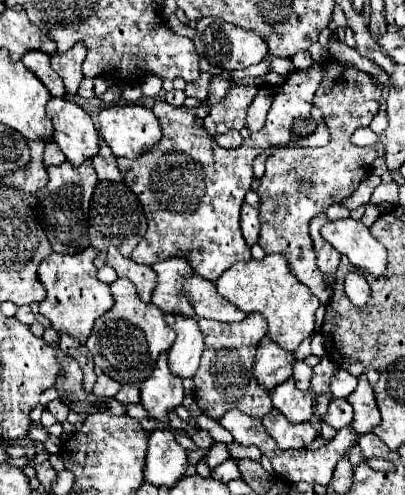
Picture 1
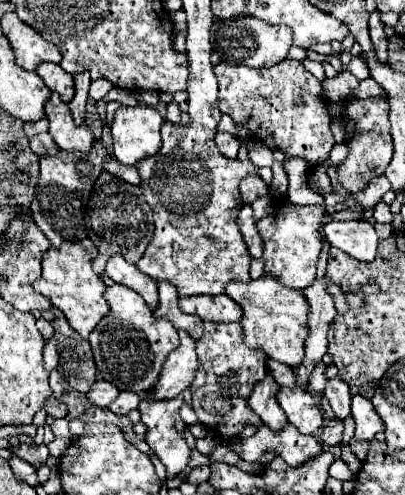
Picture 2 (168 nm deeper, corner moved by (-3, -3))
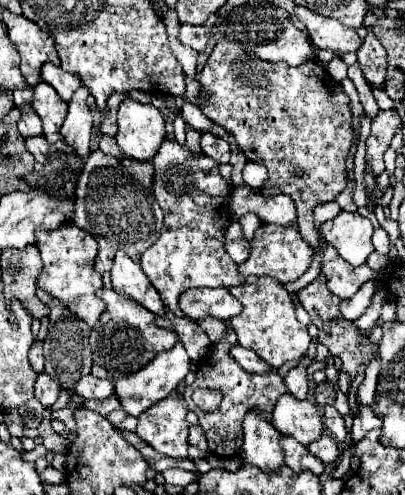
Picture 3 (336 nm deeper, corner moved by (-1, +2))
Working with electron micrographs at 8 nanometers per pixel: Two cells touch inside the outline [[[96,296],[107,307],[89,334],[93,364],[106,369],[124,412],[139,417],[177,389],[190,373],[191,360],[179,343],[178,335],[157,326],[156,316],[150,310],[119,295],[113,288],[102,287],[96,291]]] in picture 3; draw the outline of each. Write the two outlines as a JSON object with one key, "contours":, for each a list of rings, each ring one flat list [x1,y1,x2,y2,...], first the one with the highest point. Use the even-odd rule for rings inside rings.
{"contours":[[[102,287,96,291,96,296,104,301,107,307,98,322,91,327,89,343,93,364,103,366,109,379,138,372,138,369,149,364,159,352,170,351,176,343,179,343,175,332,157,326,155,314,134,303,134,300,119,295,113,288]],[[176,343,170,351,159,352,149,364,138,372,128,376,119,376,111,379,114,385,114,395,118,397,120,406,126,414,139,417,148,408,164,399,177,389,178,384,185,379,186,374,190,373,191,360,183,349,181,343]]]}

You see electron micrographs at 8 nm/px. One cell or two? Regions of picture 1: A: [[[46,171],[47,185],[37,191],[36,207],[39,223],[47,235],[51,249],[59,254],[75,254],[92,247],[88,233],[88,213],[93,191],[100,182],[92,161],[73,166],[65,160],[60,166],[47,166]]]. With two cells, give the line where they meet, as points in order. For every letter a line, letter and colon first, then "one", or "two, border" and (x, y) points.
A: one

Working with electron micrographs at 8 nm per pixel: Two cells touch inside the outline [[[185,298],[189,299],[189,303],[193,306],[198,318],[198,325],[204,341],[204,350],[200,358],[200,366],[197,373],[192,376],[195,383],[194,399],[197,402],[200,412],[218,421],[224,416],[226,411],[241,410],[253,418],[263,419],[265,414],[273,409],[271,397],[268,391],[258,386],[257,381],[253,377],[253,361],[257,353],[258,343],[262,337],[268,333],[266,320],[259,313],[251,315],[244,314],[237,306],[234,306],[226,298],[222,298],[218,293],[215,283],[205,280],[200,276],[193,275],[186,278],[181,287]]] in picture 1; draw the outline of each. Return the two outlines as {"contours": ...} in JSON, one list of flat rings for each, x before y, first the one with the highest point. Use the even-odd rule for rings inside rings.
{"contours":[[[193,275,186,278,181,287,185,298,193,306,198,319,213,319,219,322,241,322,247,314,239,310,218,293,215,283]],[[259,313,246,316,241,322,219,322,213,319,198,319,203,336,204,350,197,373,192,376,195,383,194,399,200,412,218,421,226,411,241,410,253,418,263,419,273,409,268,391,258,386,253,377,253,361,258,343,268,333,266,320]]]}

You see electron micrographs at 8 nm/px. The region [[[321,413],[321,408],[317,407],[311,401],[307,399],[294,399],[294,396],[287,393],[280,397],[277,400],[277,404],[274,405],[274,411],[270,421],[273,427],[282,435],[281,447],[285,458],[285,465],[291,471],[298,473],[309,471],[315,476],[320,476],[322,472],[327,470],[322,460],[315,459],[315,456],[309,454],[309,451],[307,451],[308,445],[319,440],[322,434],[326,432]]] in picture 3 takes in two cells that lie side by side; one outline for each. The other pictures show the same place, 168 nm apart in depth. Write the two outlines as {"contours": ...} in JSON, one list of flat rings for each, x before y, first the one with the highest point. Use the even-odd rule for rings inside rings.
{"contours":[[[285,393,274,405,270,421,280,435,291,436,308,447,326,432,321,413,321,408,311,401,294,399]],[[282,436,281,447,285,458,285,465,294,472,309,471,315,476,320,476,326,471,322,460,315,459,314,455,309,454,307,446,299,444,291,436]]]}

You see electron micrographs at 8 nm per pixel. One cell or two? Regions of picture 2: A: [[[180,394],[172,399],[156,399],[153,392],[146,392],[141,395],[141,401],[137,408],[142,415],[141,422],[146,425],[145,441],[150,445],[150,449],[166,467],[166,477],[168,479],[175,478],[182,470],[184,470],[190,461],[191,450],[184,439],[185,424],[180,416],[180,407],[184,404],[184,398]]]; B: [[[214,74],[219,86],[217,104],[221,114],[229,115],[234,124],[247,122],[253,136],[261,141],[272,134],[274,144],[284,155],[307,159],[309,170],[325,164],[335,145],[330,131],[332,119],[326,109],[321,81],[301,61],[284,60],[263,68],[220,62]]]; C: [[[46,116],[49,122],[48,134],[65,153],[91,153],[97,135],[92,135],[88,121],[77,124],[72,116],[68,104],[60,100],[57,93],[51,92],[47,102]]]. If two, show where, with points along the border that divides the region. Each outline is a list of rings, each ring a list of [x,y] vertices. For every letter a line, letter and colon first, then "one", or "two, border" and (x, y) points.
A: one
B: one
C: one

